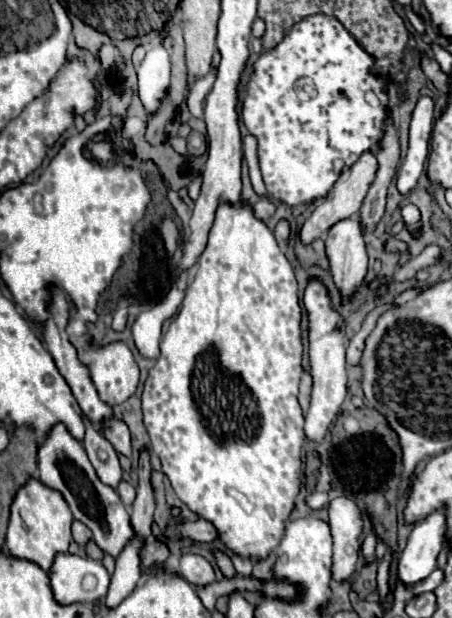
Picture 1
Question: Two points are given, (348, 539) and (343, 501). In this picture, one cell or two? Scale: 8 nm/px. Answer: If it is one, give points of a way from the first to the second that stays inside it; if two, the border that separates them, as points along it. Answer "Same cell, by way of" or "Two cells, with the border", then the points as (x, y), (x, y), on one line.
Same cell, by way of (346, 520)

